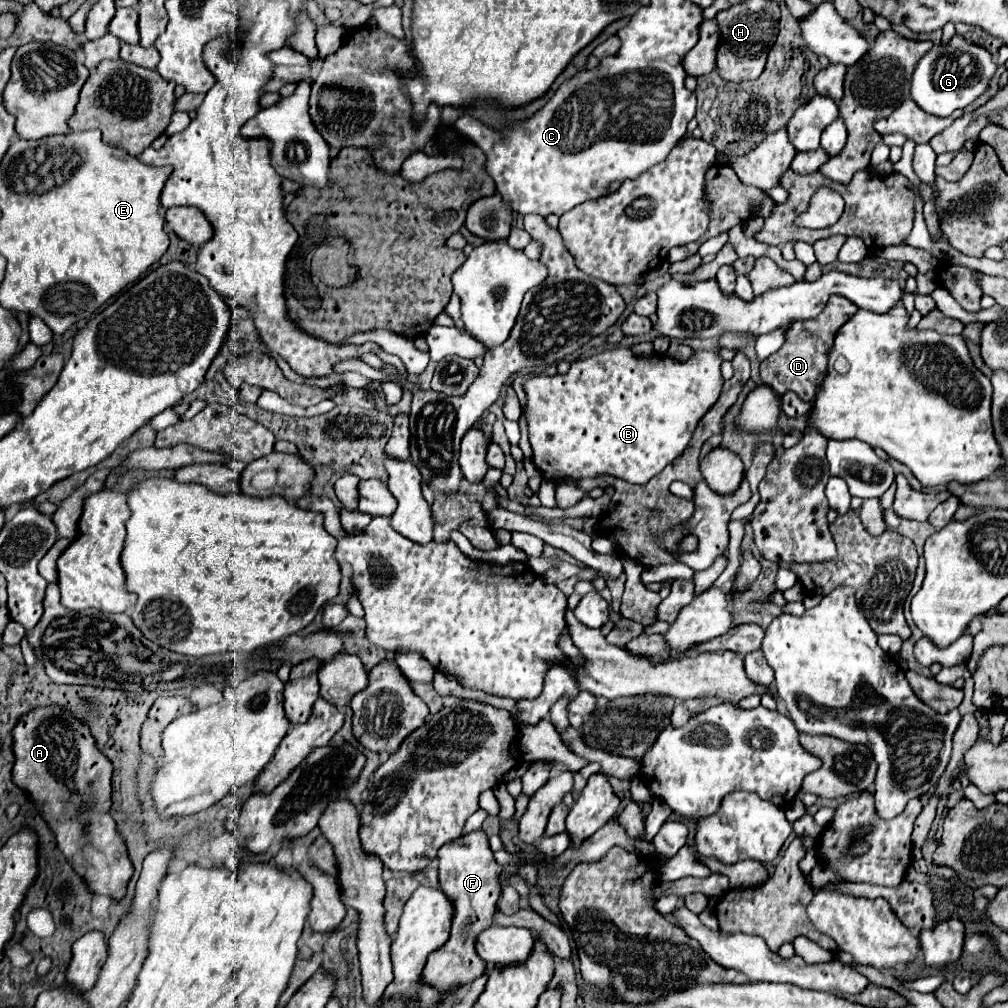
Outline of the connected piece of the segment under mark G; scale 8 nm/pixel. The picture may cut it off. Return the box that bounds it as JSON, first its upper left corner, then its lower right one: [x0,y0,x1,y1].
[910,35,998,117]

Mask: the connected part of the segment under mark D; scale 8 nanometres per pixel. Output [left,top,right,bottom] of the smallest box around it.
[760,295,858,401]

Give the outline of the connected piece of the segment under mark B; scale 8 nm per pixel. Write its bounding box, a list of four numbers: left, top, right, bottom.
[522,347,722,485]

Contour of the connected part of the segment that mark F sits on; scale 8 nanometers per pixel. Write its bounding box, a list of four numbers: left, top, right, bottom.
[422,831,500,991]

